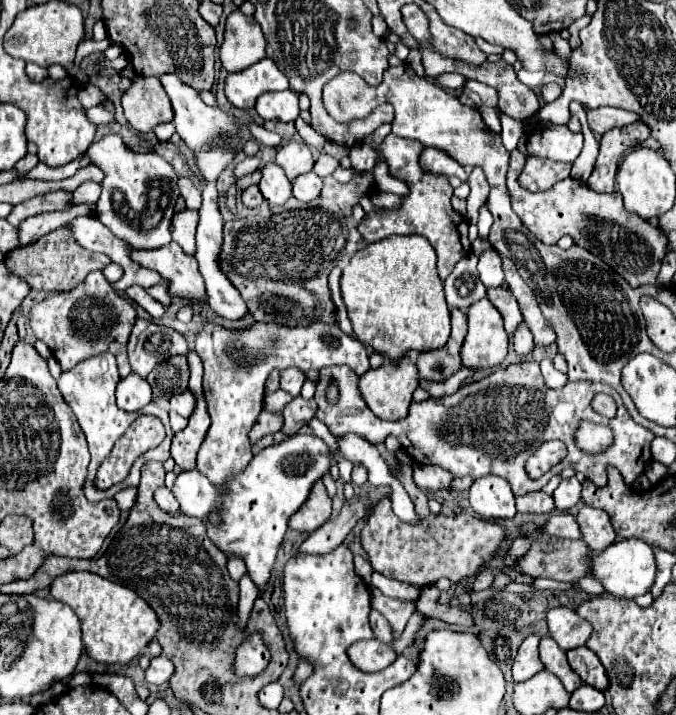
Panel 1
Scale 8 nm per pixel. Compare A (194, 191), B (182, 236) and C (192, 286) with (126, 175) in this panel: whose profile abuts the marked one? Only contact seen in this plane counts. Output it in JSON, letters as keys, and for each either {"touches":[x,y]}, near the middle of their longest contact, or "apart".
{"A":{"touches":[177,186]},"B":{"touches":[170,225]},"C":{"touches":[149,248]}}

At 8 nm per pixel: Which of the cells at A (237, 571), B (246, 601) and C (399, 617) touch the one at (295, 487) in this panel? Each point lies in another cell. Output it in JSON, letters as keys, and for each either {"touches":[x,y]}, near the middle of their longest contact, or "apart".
{"A":{"touches":[242,557]},"B":{"touches":[253,581]},"C":"apart"}

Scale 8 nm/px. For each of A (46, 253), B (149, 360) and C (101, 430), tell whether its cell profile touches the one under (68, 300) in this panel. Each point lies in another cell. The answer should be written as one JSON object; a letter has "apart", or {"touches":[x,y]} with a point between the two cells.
{"A":{"touches":[78,284]},"B":{"touches":[126,349]},"C":{"touches":[95,356]}}

